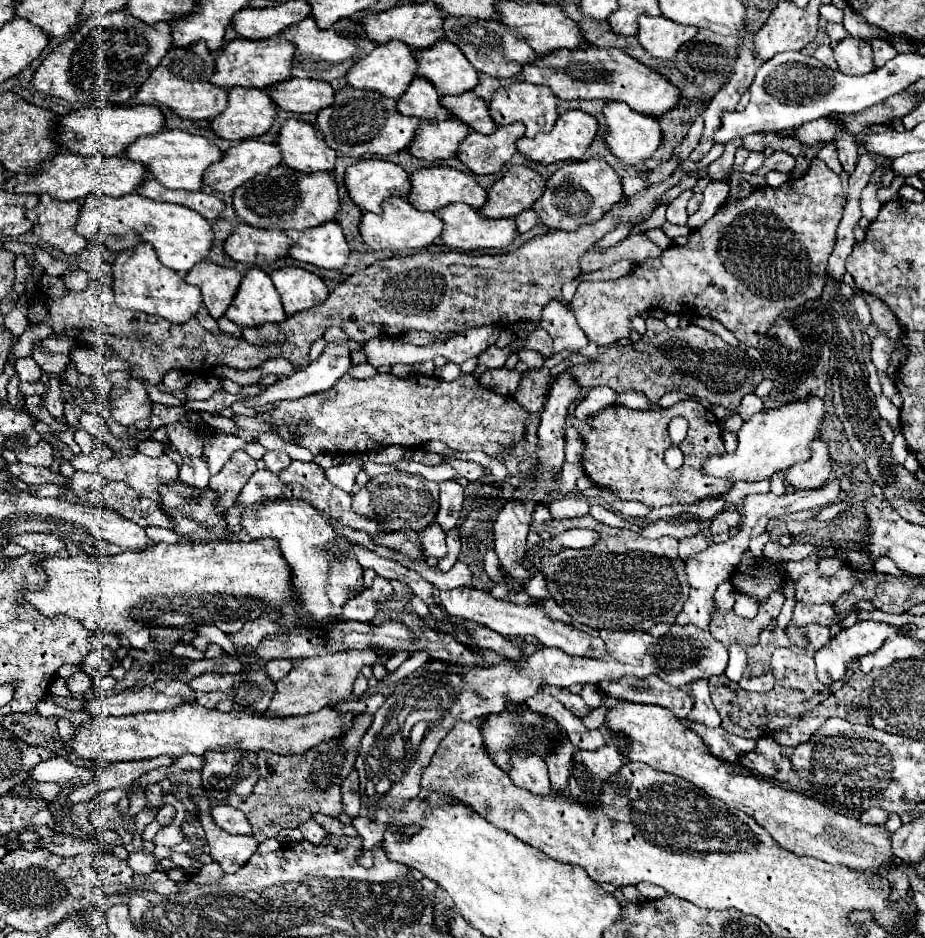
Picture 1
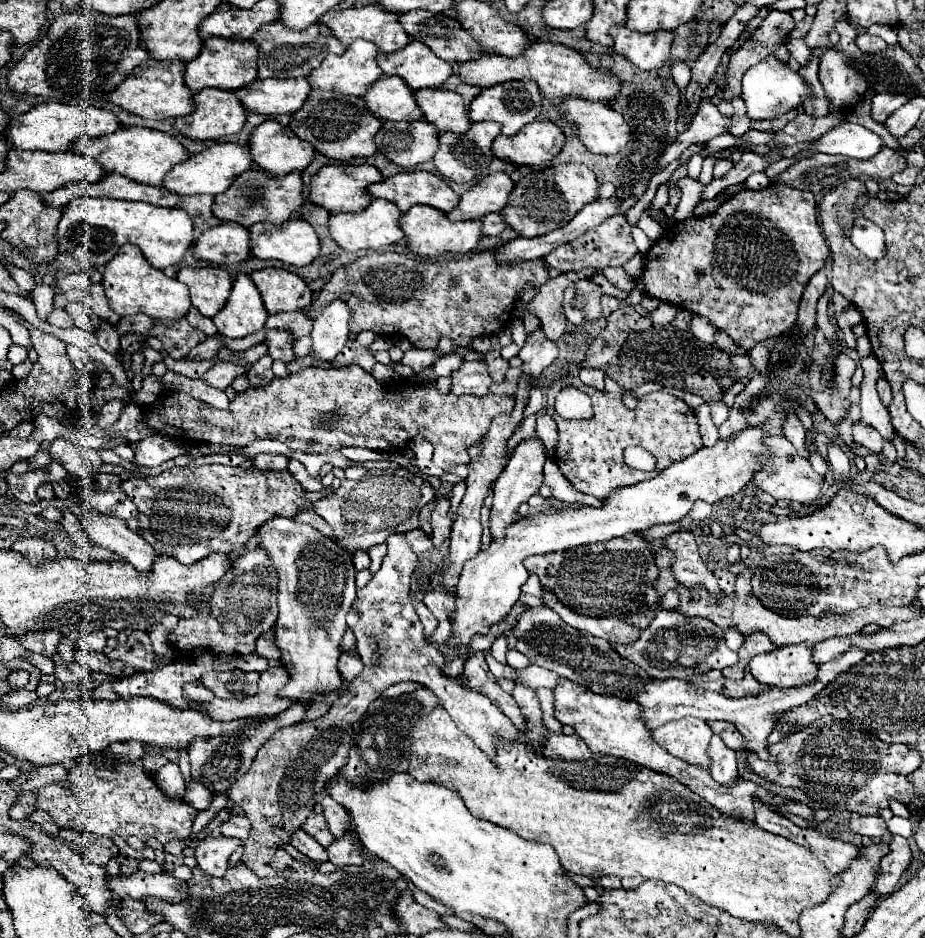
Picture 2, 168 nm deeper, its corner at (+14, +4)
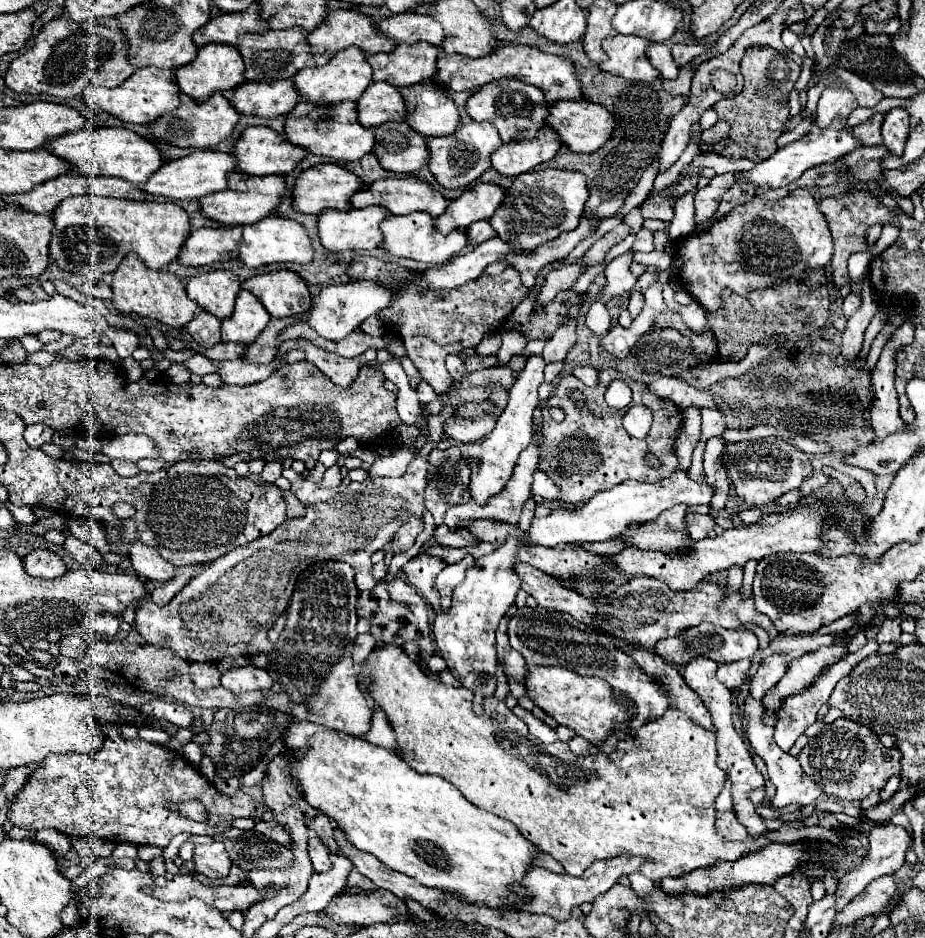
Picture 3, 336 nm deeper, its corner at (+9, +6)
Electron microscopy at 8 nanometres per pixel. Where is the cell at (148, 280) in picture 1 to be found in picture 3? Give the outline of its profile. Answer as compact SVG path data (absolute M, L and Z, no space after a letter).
M129 252L119 264L119 268L113 272L111 290L113 304L119 312L135 312L139 316L159 320L171 328L183 328L195 316L197 310L197 304L187 298L185 286L175 274L147 268L135 252Z

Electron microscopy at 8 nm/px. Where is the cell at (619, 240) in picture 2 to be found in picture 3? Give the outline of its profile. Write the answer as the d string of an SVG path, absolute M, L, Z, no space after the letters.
M651 251L651 254L643 254L643 252L633 252L633 260L645 266L654 266L658 270L666 270L672 263L670 257L665 251Z

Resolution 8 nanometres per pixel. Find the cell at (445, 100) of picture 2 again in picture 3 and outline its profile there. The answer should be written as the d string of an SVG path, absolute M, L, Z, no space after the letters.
M415 84L401 90L407 106L407 124L423 136L449 136L461 124L459 108L439 84Z

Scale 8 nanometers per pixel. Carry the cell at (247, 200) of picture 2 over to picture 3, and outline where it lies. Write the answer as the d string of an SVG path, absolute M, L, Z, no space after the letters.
M235 170L229 176L227 190L205 196L199 200L201 212L203 212L203 216L217 220L219 224L239 224L239 226L255 224L261 218L267 218L267 216L277 212L285 188L287 186L285 186L283 176L251 176L251 174L245 174L241 170Z

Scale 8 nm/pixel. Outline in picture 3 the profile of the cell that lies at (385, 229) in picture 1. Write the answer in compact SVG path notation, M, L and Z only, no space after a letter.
M369 206L369 208L351 208L347 212L335 212L335 210L325 210L319 214L319 238L321 244L331 250L331 252L345 252L345 250L373 250L383 244L383 232L379 224L389 216L387 208L383 206Z

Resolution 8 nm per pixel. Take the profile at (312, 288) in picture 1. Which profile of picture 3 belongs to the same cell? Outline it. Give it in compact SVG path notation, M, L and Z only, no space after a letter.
M275 270L253 276L243 282L243 288L261 300L271 318L297 316L311 304L307 284L297 272L291 270Z

